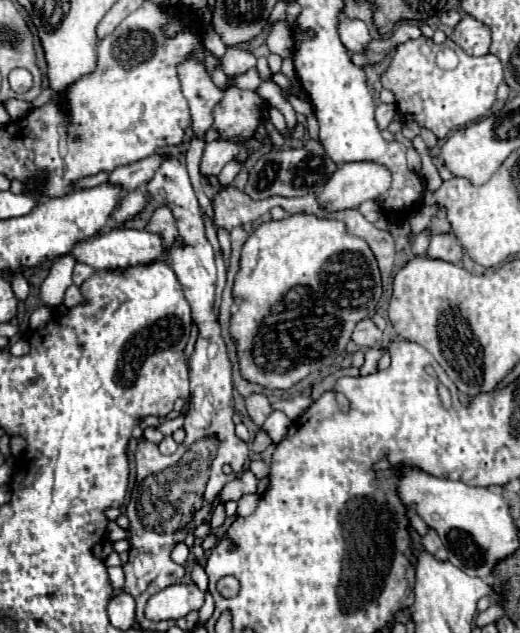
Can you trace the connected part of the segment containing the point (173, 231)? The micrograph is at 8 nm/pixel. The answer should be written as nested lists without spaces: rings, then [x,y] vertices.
[[[162,205],[154,211],[150,223],[146,225],[146,229],[152,229],[154,233],[160,233],[164,237],[164,245],[172,245],[172,241],[176,239],[178,235],[178,225],[176,225],[176,219],[172,215],[172,209]]]

